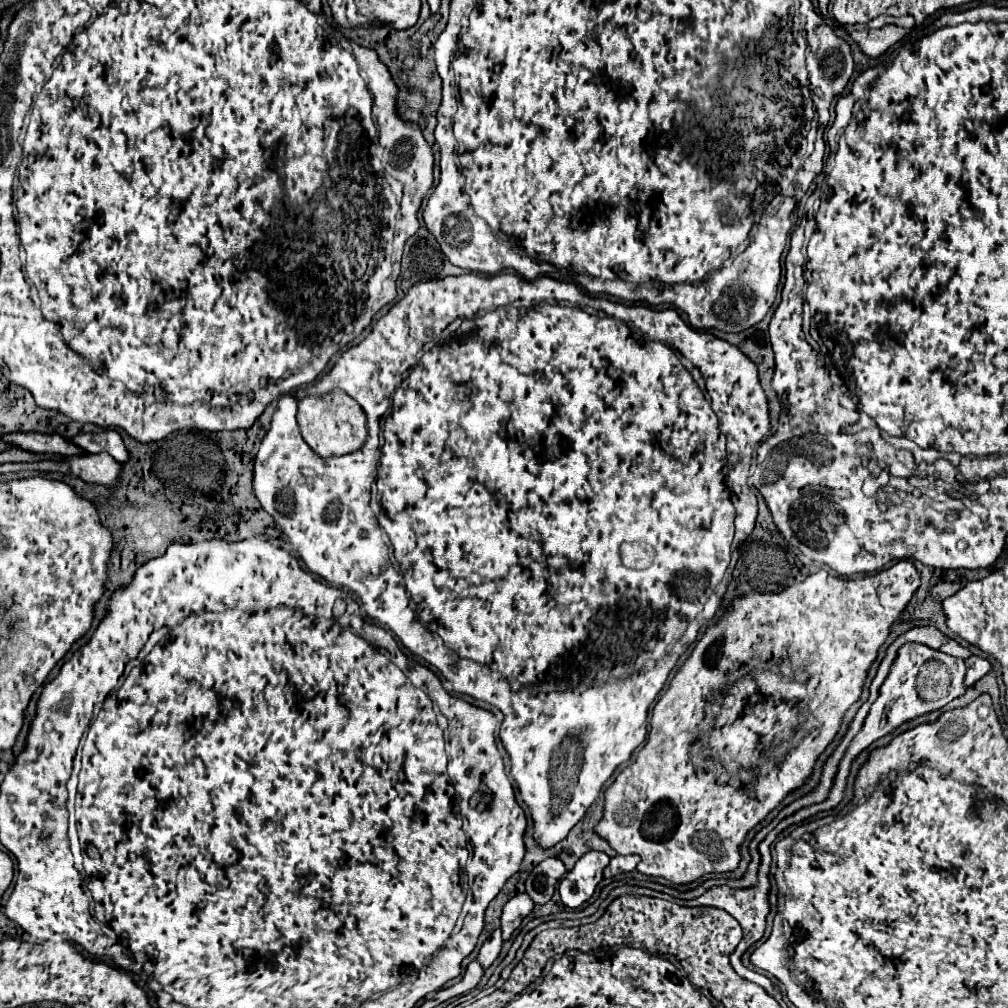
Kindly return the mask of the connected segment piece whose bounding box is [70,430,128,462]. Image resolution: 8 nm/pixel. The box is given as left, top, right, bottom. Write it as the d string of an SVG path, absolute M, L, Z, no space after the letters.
M102 430L96 434L76 434L70 438L70 442L74 442L78 448L82 448L84 452L90 452L90 454L106 452L116 462L128 460L128 450L126 450L120 434L114 430Z

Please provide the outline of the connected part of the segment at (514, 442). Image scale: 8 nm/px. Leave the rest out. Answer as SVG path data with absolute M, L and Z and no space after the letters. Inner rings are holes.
M502 272L502 274L494 274L494 276L478 276L478 274L464 274L464 276L458 276L458 278L456 278L456 276L446 276L446 278L442 278L442 280L430 280L430 282L418 282L418 284L414 284L414 286L412 286L412 288L410 288L410 290L408 290L408 294L406 294L406 296L404 296L404 298L402 298L402 300L398 300L398 302L396 302L396 304L394 304L394 306L392 306L392 308L390 308L390 310L388 310L388 314L384 314L384 316L382 316L382 318L380 318L380 320L378 320L378 322L376 322L376 324L374 324L374 328L372 328L372 332L370 332L370 334L368 334L368 336L366 336L366 338L364 338L364 340L362 340L362 342L360 342L360 344L356 344L356 346L352 346L352 348L348 348L348 350L346 350L346 352L344 352L344 354L342 354L342 356L340 356L340 358L338 358L338 362L336 362L336 364L334 364L334 368L332 368L332 370L330 370L330 372L328 372L328 374L324 374L324 376L322 376L322 378L320 378L320 380L318 380L318 382L314 382L314 384L312 384L312 386L308 386L308 388L302 388L302 390L296 390L296 392L294 392L294 394L286 394L286 396L282 396L282 398L280 398L280 400L278 400L278 408L276 408L276 412L274 412L274 416L272 416L272 428L270 428L270 432L268 432L268 434L266 434L266 438L264 438L264 442L262 442L262 444L260 444L260 450L258 450L258 454L256 454L256 462L254 462L254 494L256 494L256 498L258 498L258 500L260 500L260 504L262 504L262 508L264 508L264 510L266 510L266 512L268 512L268 514L270 514L270 516L272 516L272 518L274 518L274 520L276 520L276 524L278 524L278 526L280 526L280 528L282 528L282 532L284 532L284 534L286 534L286 538L288 538L288 540L290 540L290 544L292 544L292 548L294 548L294 550L296 550L296 552L298 552L298 556L300 556L300 558L302 558L302 560L304 560L304 564L306 564L306 568L308 568L308 570L310 570L310 572L314 572L314 574L318 574L318 576L322 576L322 578L324 578L324 580L328 580L328 582L332 582L332 584L334 584L334 586L342 586L342 588L348 588L348 590L352 590L352 592L354 592L354 594L356 594L356 596L358 596L358 598L360 598L360 600L362 600L362 606L364 606L364 612L366 612L366 616L368 616L368 618L372 618L372 620L374 620L374 622L378 622L378 624L380 624L380 626L386 626L386 628L390 628L390 630L392 630L392 632L394 632L394 634L396 634L396 636L398 636L398 638L400 638L400 640L402 640L402 644L404 644L404 646L406 646L406 648L408 648L408 650L410 650L410 652L414 652L414 654L416 654L416 656L420 656L420 658L422 658L422 660L424 660L424 662L426 662L426 664L430 664L430 666L434 666L434 668L438 668L438 670L440 670L440 672L442 672L442 676L444 676L444 678L446 678L446 680L448 680L448 682L452 682L452 688L454 688L454 690L456 690L456 692L460 692L460 694L468 694L468 696L472 696L472 698L478 698L478 700L484 700L484 702L490 702L490 704L492 704L492 706L496 706L496 708L498 708L498 710L500 710L500 712L502 712L502 714L504 714L504 726L502 726L502 730L500 730L500 740L502 740L502 744L504 744L504 748L506 748L506 752L508 752L508 756L510 756L510 774L512 774L512 776L514 776L514 780L516 780L516 784L518 784L518 790L520 790L520 794L522 794L522 800L524 800L524 804L526 804L526 806L528 806L528 808L530 808L530 812L532 812L532 822L534 822L534 828L532 828L532 838L534 838L534 840L536 840L536 844L538 844L538 846L540 846L540 848L542 848L542 850L548 850L548 848L552 848L552 846L554 846L554 844L558 844L558 842L560 842L560 840L564 840L564 838L566 838L566 836L568 836L568 832L570 832L570 828L572 828L572 826L574 826L574 824L576 824L576 822L578 822L578 820L580 820L580 818L582 818L582 816L584 816L584 814L586 814L586 810L588 810L588 806L590 806L590 804L592 804L592 802L594 802L594 800L596 800L596 798L598 798L598 794L600 794L600 790L602 790L602 786L604 786L604 782L606 782L606 780L608 780L608 778L610 778L610 776L612 776L612 772L614 772L614 770L616 770L616 768L618 768L618 766L620 766L620 764L624 764L624 762L628 762L628 758L630 758L630 754L632 754L632 752L634 752L634 748L638 748L638 746L640 746L640 744L642 744L642 742L644 742L644 740L646 740L646 734L648 734L648 708L650 708L650 704L652 704L652 702L654 702L654 698L656 698L656 696L658 696L658 692L660 692L660 690L662 690L662 686L664 686L664 682L667 682L667 680L668 680L668 678L669 678L669 675L670 675L670 670L672 670L672 668L677 668L677 667L678 667L678 668L679 668L679 667L680 667L680 666L682 666L682 664L684 664L684 662L685 662L685 661L686 661L686 660L687 660L687 658L688 658L688 656L689 656L689 655L690 655L690 653L691 653L691 652L690 652L690 651L691 651L691 649L692 649L692 647L693 647L693 645L694 645L694 644L695 644L695 643L696 643L696 641L697 641L697 638L698 638L698 634L697 634L697 636L695 636L695 635L694 635L694 633L692 633L692 632L688 632L688 629L689 629L689 631L690 631L690 630L692 630L692 629L693 629L693 628L694 628L694 629L695 629L695 626L694 626L694 627L693 627L693 626L692 626L692 620L694 620L694 618L696 618L696 616L698 616L698 614L700 614L700 608L704 608L704 604L706 604L706 600L708 600L708 598L710 598L710 594L712 594L712 590L714 590L714 586L716 586L716 584L718 584L718 582L720 582L720 580L722 580L722 576L724 576L724 572L726 572L726 573L725 573L725 576L724 576L724 578L723 578L723 580L722 580L722 582L724 582L724 580L726 580L726 590L727 590L727 586L728 586L728 584L729 584L729 582L730 582L730 580L731 580L731 573L732 573L732 572L733 572L733 569L734 569L734 565L729 565L729 567L728 567L728 562L730 562L730 544L732 544L732 546L733 546L733 549L732 549L732 550L733 550L733 551L735 551L735 550L737 550L737 549L738 549L738 546L740 546L740 544L742 544L742 540L746 540L746 538L748 538L748 534L750 534L750 532L752 532L752 528L754 528L754 522L756 522L756 514L758 514L758 508L756 508L756 496L754 496L754 494L752 494L752 492L750 492L750 488L748 488L748 484L746 484L746 478L748 478L748 468L750 468L750 462L752 462L752 452L754 452L754 448L756 448L756 446L758 446L758 444L760 444L760 442L762 442L762 440L764 440L764 438L766 438L766 436L768 436L768 432L770 432L770 418L768 418L768 400L766 400L766 394L764 394L764 390L762 390L762 386L760 386L760 382L758 382L758 370L756 370L756 364L754 364L754 362L752 362L752 360L750 360L750 358L748 358L748 356L744 356L744 354L742 354L742 352L740 352L740 350L738 350L738 348L736 348L736 346L732 346L732 344L728 344L728 342L726 342L726 340L720 340L720 338L716 338L716 336L712 336L712 334L708 334L708 332L698 332L698 330L692 330L692 326L688 326L688 324L686 324L686 322L684 322L684 320L682 320L682 318L680 318L680 314L678 314L678 312L676 312L676 310L672 310L672 308L668 308L668 310L654 310L654 308L650 308L650 306L642 306L642 304L636 304L636 306L628 306L628 304L618 304L618 302L616 302L616 304L614 304L614 302L610 302L610 300L606 300L606 298L590 298L590 296L588 296L588 294L586 294L586 292L582 292L582 290L580 290L580 288L578 288L578 286L574 286L574 284L564 284L564 282L558 282L558 280L552 280L552 278L546 278L546 276L542 276L542 278L536 278L536 280L524 280L524 278L520 278L520 276L516 276L516 274L508 274L508 272ZM520 298L526 298L526 300L530 300L530 302L532 302L532 300L558 300L558 302L560 302L560 300L568 300L568 302L572 302L572 304L576 304L576 306L580 306L580 308L576 308L576 306L562 306L562 304L548 304L548 302L540 302L540 304L534 304L534 306L528 306L528 308L526 308L526 306L516 306L516 304L512 304L512 302L514 302L514 300L520 300ZM586 306L588 306L588 308L594 308L594 310L602 310L602 312L608 312L608 314L612 314L612 316L614 316L614 318L618 318L618 320L612 320L612 318L610 318L610 316L604 316L604 318L598 318L598 316L592 316L592 314L588 314L588 312L586 312L586 310L584 310L584 308L586 308ZM456 318L468 318L468 322L462 322L462 324L452 324L452 322L454 322L454 320L456 320ZM664 344L666 344L666 346L670 346L670 348L672 348L672 350L676 350L676 352L680 352L680 354L682 354L682 356L684 356L684 358L688 358L688 360L690 360L690 362L692 362L692 364L694 364L694 366L696 366L696 368L698 368L698 370L700 370L700 374L702 374L702 378L704 378L704 384L706 384L706 394L708 394L708 396L710 396L710 400L706 400L706 394L704 394L704 392L702 392L702 390L700 390L700 388L698 388L698 386L696 386L696 382L694 382L694 380L692 380L692 376L690 376L690 372L688 372L688 370L686 370L686 368L684 368L684 366L682 366L682 364L680 364L680 360L678 360L678 356L676 356L676 352L672 352L672 350L670 350L670 348L664 348ZM406 358L414 358L414 366L416 366L416 368L410 368L410 370L408 370L408 372L404 372L404 380L402 380L402 370L404 370L404 360L406 360ZM326 390L344 390L344 392L346 392L346 394L348 394L348 396L352 396L352 398L354 398L354 400L356 400L356 402L360 402L360 408L362 408L362 410L364 410L364 414L366 414L366 418L368 418L368 438L370 438L370 440L366 440L366 444L364 444L364 446L362 446L362 448L360 448L360 450L358 450L358 454L346 454L346 455L343 455L343 456L344 456L344 458L322 458L322 456L318 456L318 454L314 454L314 452L312 452L312 450L310 450L310 448L308 448L308 444L306 444L306 442L304 442L304 438L302 438L302 436L300 436L300 430L298 430L298 424L296 424L296 404L298 404L298 400L300 400L300 398L302 398L302 396L306 396L306 394L324 394L324 392L326 392ZM384 414L386 414L386 422L384 422L384 440L386 440L386 442L384 442L384 446L382 446L382 458L380 458L380 446L379 446L379 436L378 436L378 434L379 434L379 433L380 433L380 418L382 418L382 416L384 416ZM720 430L722 430L722 434L724 434L724 436L726 436L726 447L727 447L727 452L728 452L728 457L727 457L727 460L726 460L726 480L728 480L728 486L730 486L730 488L732 488L732 492L734 492L734 494L736 494L736 498L738 498L738 502L740 502L740 504L736 504L736 508L738 508L738 516L736 516L736 508L734 508L734 504L732 504L732 502L730 502L730 492L728 492L728 488L726 488L726 482L724 482L724 452L722 452L722 450L720 450L720 446L716 446L716 442L718 442L718 438L720 438ZM377 466L378 466L378 502L380 502L380 506L382 506L382 516L380 516L380 524L378 524L378 520L376 520L376 516L374 516L374 512L372 512L372 508L370 508L370 486L372 486L372 482L374 482L374 478L376 478L376 474L377 474ZM388 538L390 538L390 542L392 542L392 548L394 548L394 558L396 558L396 560L398 560L398 564L400 564L400 568L402 568L402 572L390 572L390 550L388 550ZM622 542L648 542L648 544L650 544L650 546L654 546L654 550L656 550L656 558L654 558L654 562L652 562L652 564L650 564L650 568L646 568L646 570L630 570L630 568L624 568L624 566L622 566L622 562L620 562L620 554L618 554L618 548L620 548L620 544L622 544ZM680 618L682 618L682 619L684 619L684 620L686 620L686 621L687 621L687 622L688 622L688 626L689 626L689 627L688 627L688 626L687 626L687 629L686 629L686 631L687 631L687 632L686 632L686 631L685 631L685 632L684 632L684 635L683 635L683 636L682 636L682 638L681 638L681 639L680 639Z

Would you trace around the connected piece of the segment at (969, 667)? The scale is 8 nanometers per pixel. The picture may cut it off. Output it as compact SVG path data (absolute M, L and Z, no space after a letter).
M970 656L966 660L966 678L964 678L964 684L966 686L972 686L974 682L978 682L980 678L984 678L988 672L992 670L990 662L986 658L980 658L980 656Z

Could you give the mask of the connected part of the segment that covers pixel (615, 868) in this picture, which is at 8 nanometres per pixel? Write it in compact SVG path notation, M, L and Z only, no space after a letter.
M614 856L608 864L608 876L616 876L622 872L632 872L640 862L638 856Z

